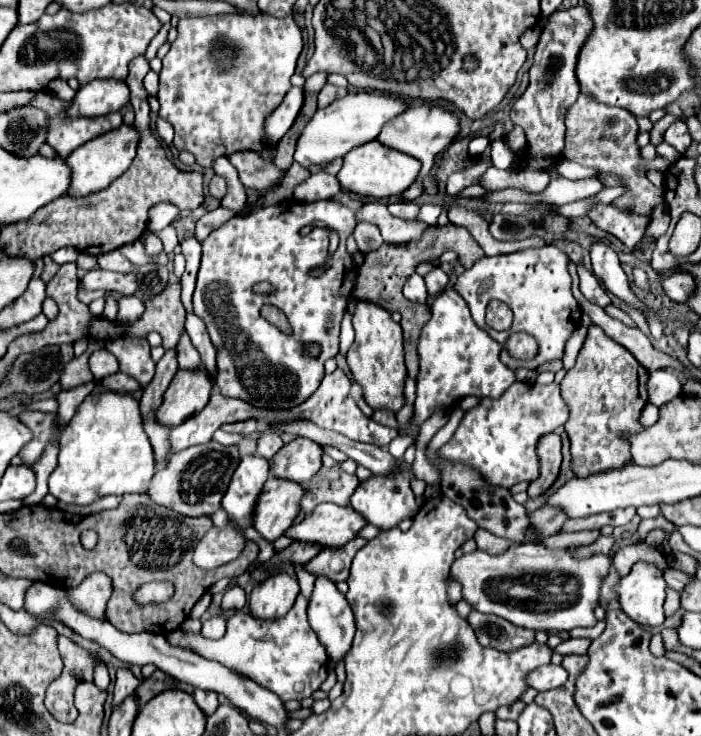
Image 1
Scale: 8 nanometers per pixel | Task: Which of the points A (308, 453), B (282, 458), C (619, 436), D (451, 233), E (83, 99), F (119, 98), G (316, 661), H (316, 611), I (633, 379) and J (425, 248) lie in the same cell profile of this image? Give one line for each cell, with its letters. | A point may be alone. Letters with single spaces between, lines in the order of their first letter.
A B
C I
D J
E F
G
H

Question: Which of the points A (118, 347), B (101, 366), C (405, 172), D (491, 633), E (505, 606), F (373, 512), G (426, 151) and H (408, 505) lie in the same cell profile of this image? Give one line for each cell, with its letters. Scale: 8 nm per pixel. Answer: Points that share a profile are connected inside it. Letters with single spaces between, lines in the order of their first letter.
A
B
C
D
E
F H
G

